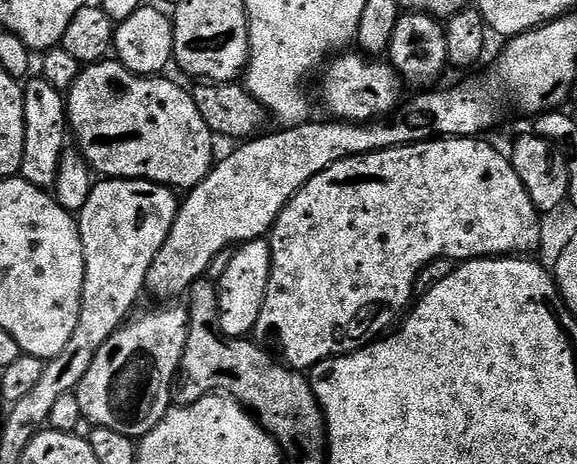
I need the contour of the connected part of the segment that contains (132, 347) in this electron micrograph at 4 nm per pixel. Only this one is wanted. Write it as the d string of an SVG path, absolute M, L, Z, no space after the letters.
M160 304L157 310L137 313L131 321L116 330L114 336L102 344L102 348L98 348L94 364L90 364L86 376L82 376L74 391L85 423L110 428L113 432L122 432L122 436L139 440L168 415L174 402L174 383L180 373L180 361L188 339L187 305L176 305L180 304Z

